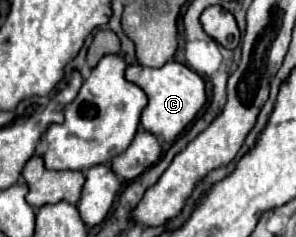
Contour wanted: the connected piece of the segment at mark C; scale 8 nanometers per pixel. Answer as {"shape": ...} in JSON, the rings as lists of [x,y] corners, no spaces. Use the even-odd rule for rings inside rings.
{"shape":[[[169,61],[159,69],[151,69],[143,65],[129,65],[125,69],[125,79],[139,85],[149,97],[149,103],[141,113],[143,129],[153,133],[155,137],[163,137],[167,143],[173,143],[179,137],[179,133],[197,117],[199,109],[207,101],[203,79],[193,69],[177,61]]]}

